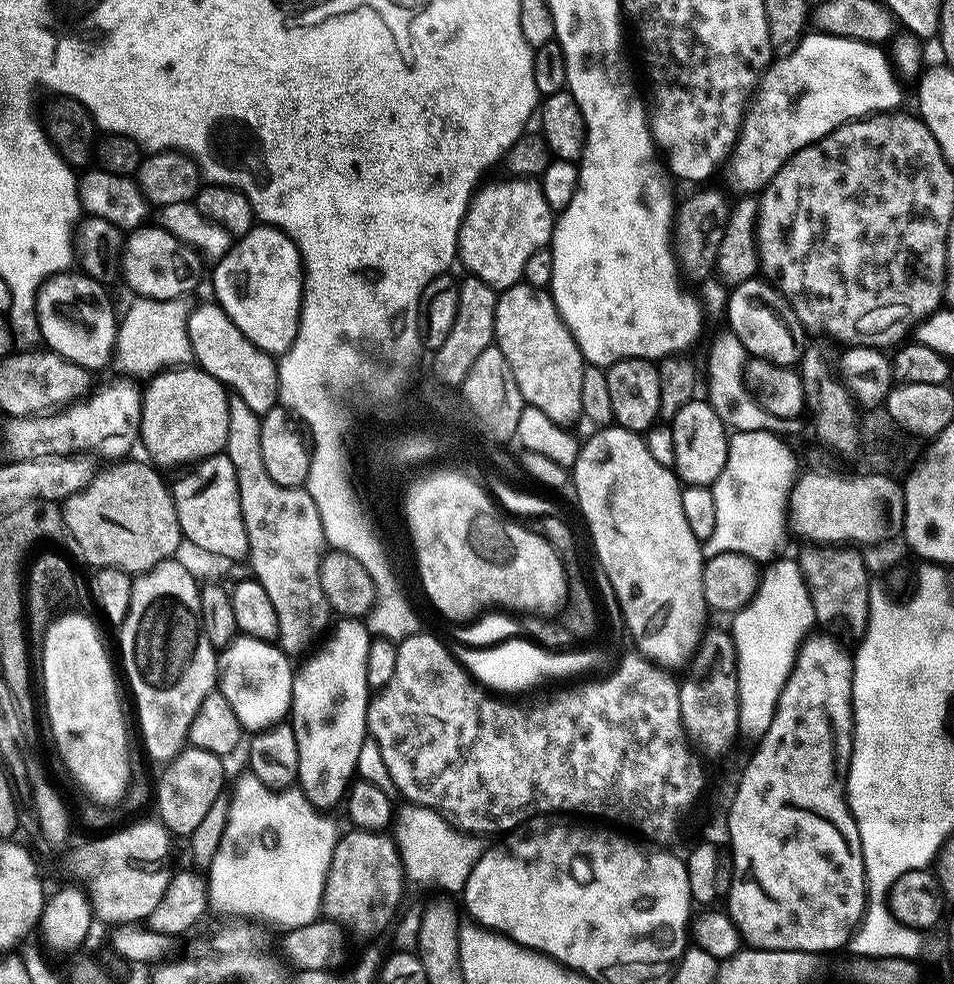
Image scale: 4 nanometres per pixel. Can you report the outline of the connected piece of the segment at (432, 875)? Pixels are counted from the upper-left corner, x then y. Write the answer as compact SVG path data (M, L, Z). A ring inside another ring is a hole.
M405 807L399 809L398 818L408 820L408 840L416 840L416 852L408 848L408 852L400 857L400 866L404 869L405 877L411 883L413 880L416 884L437 884L448 892L463 893L464 884L484 852L485 841L480 841L483 839L479 835L461 831L439 812L435 816L428 816L428 808Z

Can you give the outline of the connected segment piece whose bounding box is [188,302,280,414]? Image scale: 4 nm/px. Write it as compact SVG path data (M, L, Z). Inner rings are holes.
M215 302L201 303L189 316L189 338L194 360L205 372L240 396L250 410L261 414L277 407L280 394L280 373L273 353L263 352ZM273 360L273 361L272 361Z

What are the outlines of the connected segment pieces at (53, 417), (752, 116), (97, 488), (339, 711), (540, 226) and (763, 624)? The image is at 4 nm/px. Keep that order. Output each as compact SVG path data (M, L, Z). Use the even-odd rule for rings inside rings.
M120 378L113 384L104 384L96 393L93 391L87 398L81 398L51 414L35 414L30 416L14 416L5 419L4 440L12 451L11 459L39 460L46 456L75 457L77 454L92 454L97 452L100 456L112 456L108 458L124 458L129 455L132 443L137 443L140 434L140 415L142 413L142 388L128 378Z
M813 31L801 36L795 47L781 56L784 56L781 60L780 57L773 59L760 77L726 164L726 169L732 175L732 184L740 194L759 193L795 152L802 150L807 144L815 144L849 120L873 114L888 114L901 107L900 86L896 82L898 76L883 47Z
M124 458L119 462L109 463L112 465L101 472L99 469L80 491L63 501L64 525L72 535L71 543L80 547L85 562L93 564L93 569L121 568L124 572L139 574L153 568L161 560L175 557L180 544L182 545L176 503L172 500L169 485L164 485L164 480L160 477L163 475L151 463L139 464L132 459Z
M340 618L331 629L332 637L311 653L304 665L295 669L292 677L292 706L290 723L294 738L300 743L298 750L298 787L304 797L318 810L328 810L345 799L346 793L357 775L359 754L368 730L368 646L370 633L365 621L360 618Z
M532 178L512 179L485 183L468 201L468 212L460 224L459 263L464 263L471 275L497 290L512 288L523 281L526 258L530 258L534 250L549 247L554 227L554 209L546 202L543 187Z
M777 559L763 569L756 597L731 617L730 635L736 643L740 732L748 735L752 742L766 734L786 678L792 673L796 650L805 639L807 628L814 624L812 600L799 563L795 559L784 559Z

